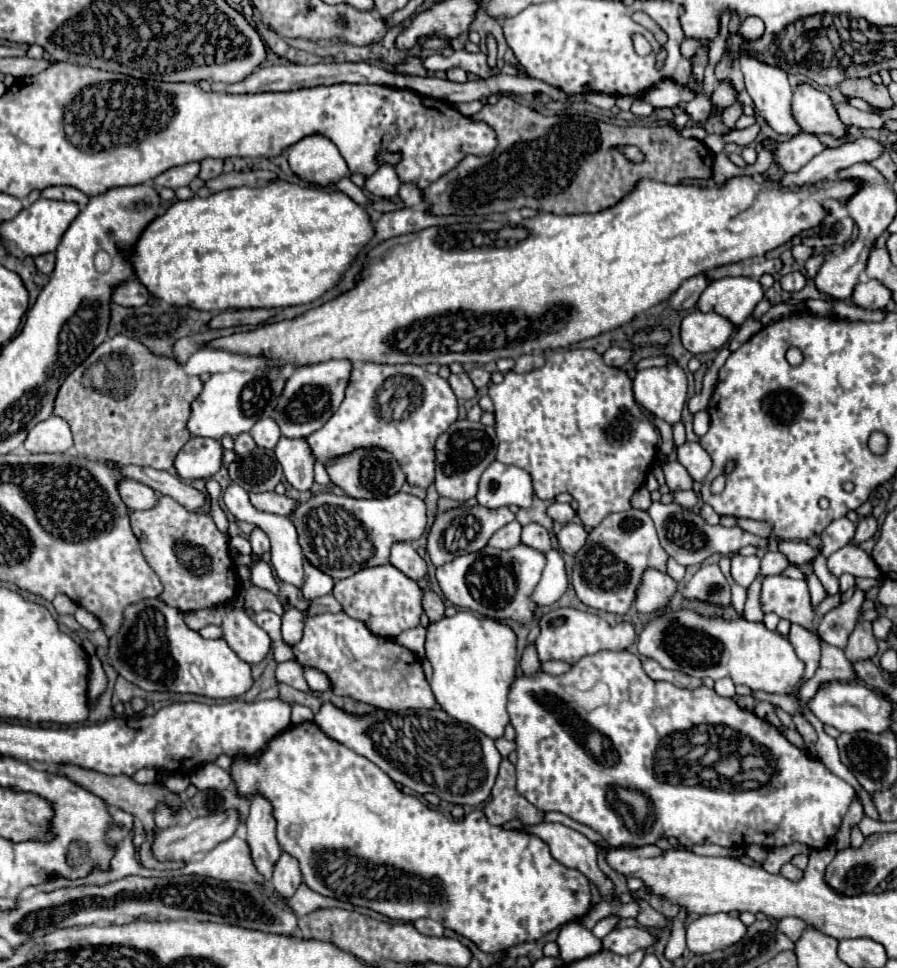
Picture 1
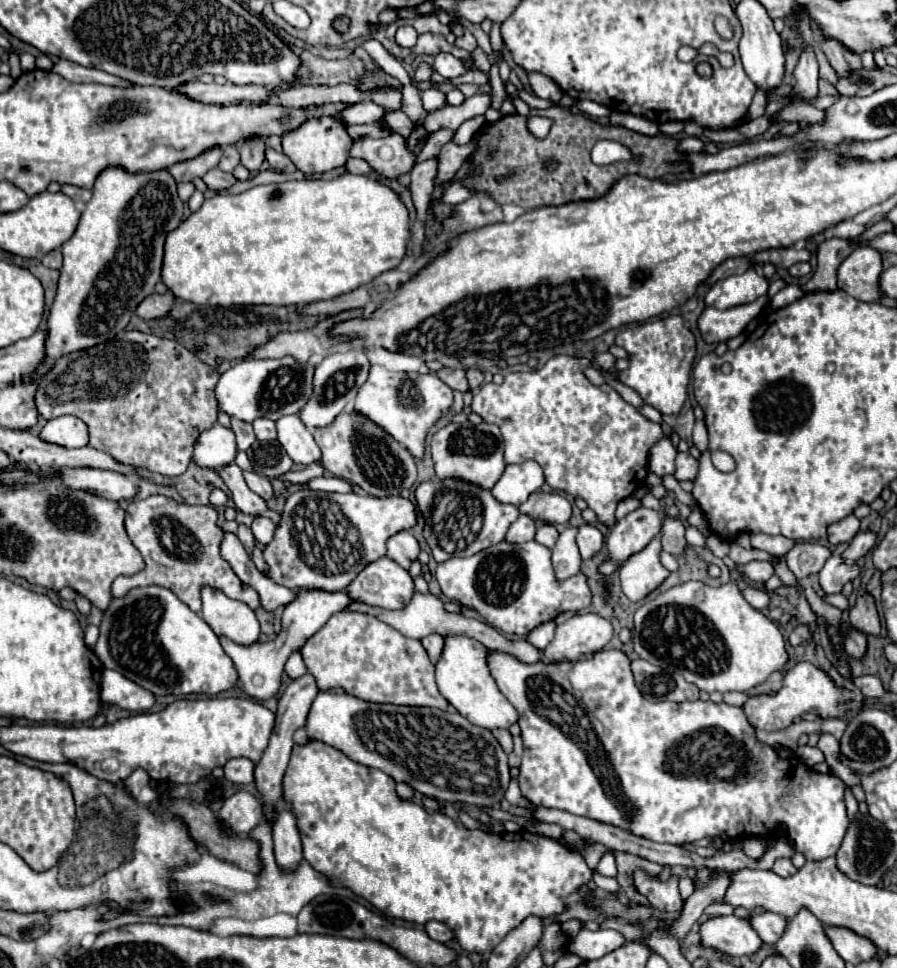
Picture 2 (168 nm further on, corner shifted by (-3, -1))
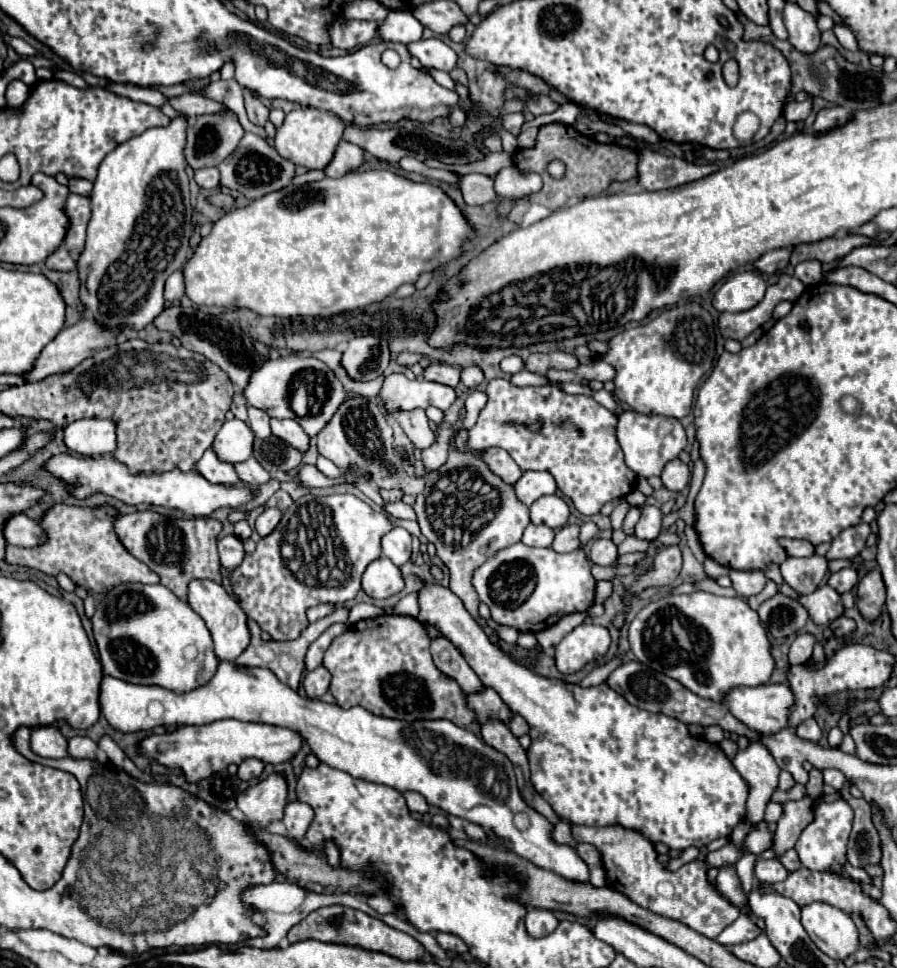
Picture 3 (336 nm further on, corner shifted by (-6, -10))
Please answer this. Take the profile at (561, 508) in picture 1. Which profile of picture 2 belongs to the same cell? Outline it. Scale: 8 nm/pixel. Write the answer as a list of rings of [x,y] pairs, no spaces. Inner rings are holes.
[[[536,492],[520,506],[520,512],[548,524],[568,524],[572,516],[572,506],[562,494]]]

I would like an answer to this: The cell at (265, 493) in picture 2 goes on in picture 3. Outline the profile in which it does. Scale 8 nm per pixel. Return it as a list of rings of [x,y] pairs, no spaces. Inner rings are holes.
[[[249,457],[247,461],[235,463],[233,467],[235,467],[239,479],[245,481],[247,485],[263,485],[263,483],[267,483],[271,479],[269,473],[261,467],[261,463],[255,457]]]

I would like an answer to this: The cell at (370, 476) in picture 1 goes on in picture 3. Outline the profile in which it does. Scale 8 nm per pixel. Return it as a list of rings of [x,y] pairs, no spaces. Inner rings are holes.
[[[367,397],[347,399],[337,409],[331,423],[317,435],[317,449],[323,457],[331,459],[341,469],[347,469],[349,463],[357,463],[359,471],[371,473],[371,483],[379,489],[399,487],[407,495],[419,495],[419,491],[423,491],[425,487],[423,479],[407,475],[403,463],[393,451],[393,431],[387,425],[381,407]]]

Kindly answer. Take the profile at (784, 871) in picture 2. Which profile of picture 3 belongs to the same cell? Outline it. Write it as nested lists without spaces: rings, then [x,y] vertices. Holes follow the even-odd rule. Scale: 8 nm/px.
[[[757,857],[755,859],[755,865],[753,865],[753,877],[757,883],[779,883],[787,877],[787,869],[777,861],[777,859],[761,859]]]

